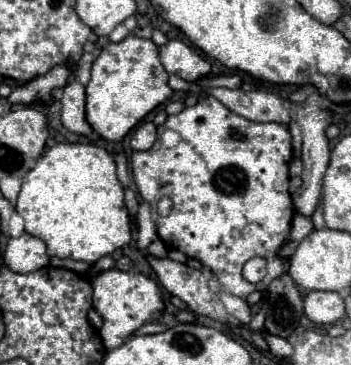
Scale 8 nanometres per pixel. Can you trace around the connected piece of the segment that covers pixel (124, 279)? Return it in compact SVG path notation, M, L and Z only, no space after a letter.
M110 269L92 277L90 281L94 287L94 309L104 319L100 337L106 349L120 347L138 327L142 327L144 323L150 323L154 317L158 317L164 311L164 301L162 301L158 285L140 273Z

